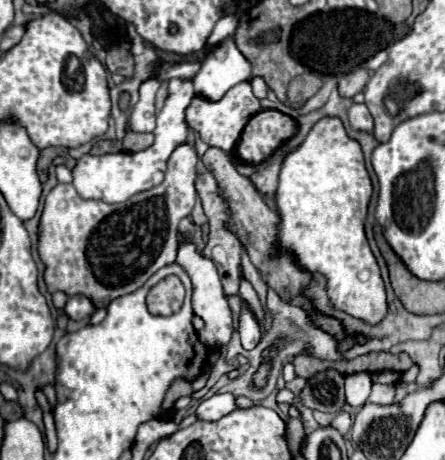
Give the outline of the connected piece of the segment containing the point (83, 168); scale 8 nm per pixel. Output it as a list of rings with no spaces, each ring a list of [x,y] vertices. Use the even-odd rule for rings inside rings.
[[[172,79],[168,83],[168,99],[162,107],[162,111],[156,117],[156,139],[154,143],[138,153],[106,153],[106,155],[82,155],[76,161],[76,167],[72,169],[78,195],[82,199],[100,199],[104,203],[122,203],[130,199],[132,195],[152,189],[158,185],[166,175],[166,163],[170,153],[176,149],[176,145],[186,141],[188,125],[184,121],[184,109],[188,107],[190,99],[194,97],[192,81],[188,79]]]

